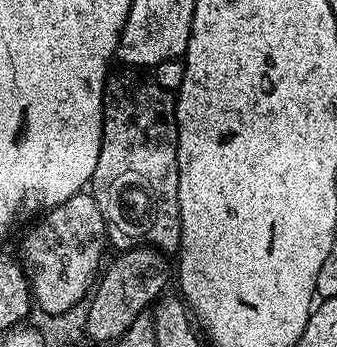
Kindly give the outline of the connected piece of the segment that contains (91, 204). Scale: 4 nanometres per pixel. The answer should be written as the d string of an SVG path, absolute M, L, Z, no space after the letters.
M81 193L70 197L57 207L47 208L43 215L44 220L37 227L30 228L28 236L21 241L18 262L28 279L28 287L32 290L35 306L41 307L48 315L64 315L84 294L84 298L89 294L90 288L101 270L100 258L104 255L104 247L109 246L108 226L104 223L102 209L98 209L96 199L91 193Z

